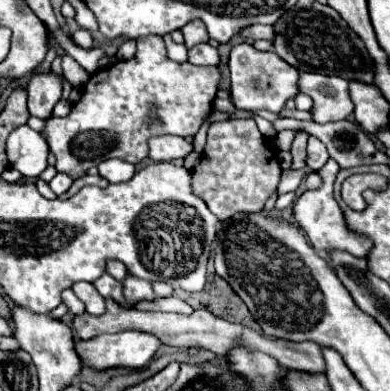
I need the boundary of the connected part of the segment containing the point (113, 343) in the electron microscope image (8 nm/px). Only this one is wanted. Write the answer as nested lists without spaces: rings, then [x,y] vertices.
[[[140,332],[100,334],[86,342],[76,342],[74,348],[80,360],[92,370],[108,368],[142,368],[158,350],[160,340]]]

